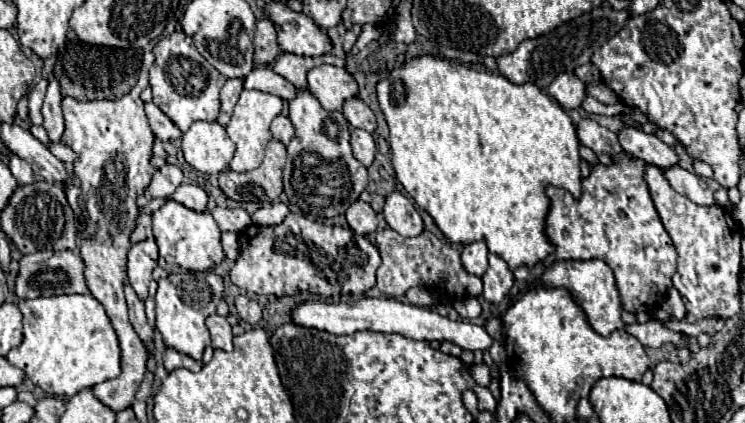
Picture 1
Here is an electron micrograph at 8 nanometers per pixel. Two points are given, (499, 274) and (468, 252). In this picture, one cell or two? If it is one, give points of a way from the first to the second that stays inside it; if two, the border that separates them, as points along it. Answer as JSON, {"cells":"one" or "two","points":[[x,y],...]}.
{"cells":"two","points":[[482,277],[483,274],[487,271],[488,257],[490,253]]}

